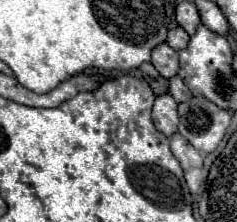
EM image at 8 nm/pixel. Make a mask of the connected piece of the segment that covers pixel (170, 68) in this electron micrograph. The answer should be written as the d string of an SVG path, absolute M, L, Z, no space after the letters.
M161 43L153 49L153 59L151 63L155 65L155 69L165 77L171 79L177 75L179 69L179 61L177 61L177 51L171 49L167 43Z

